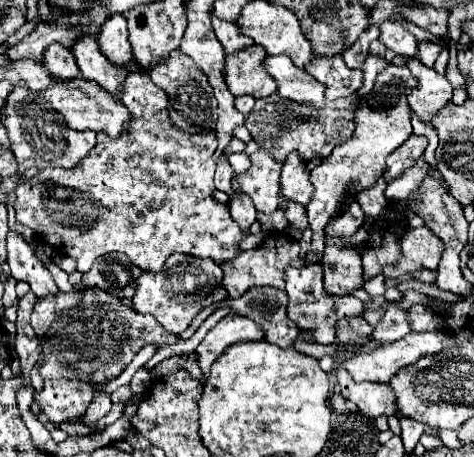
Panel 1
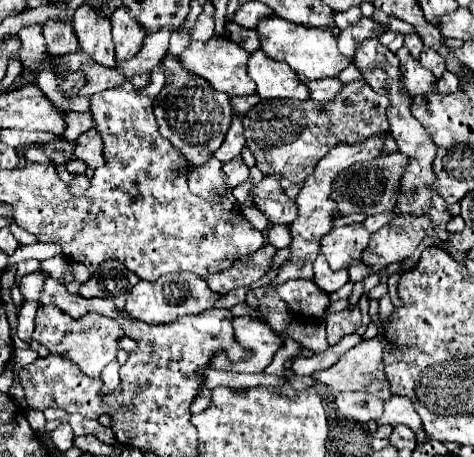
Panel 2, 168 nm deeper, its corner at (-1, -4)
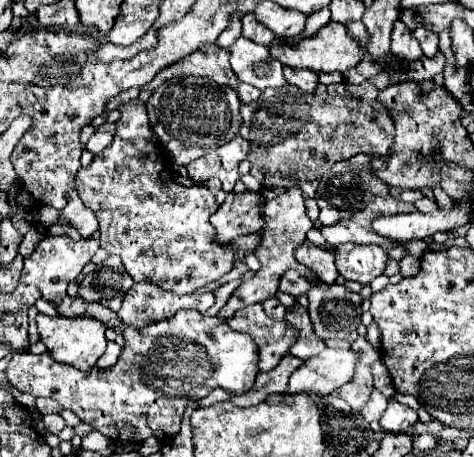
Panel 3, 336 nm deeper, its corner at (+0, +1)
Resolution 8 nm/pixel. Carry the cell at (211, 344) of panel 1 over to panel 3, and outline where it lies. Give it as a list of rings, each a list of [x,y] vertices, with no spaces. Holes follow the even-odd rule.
[[[259,303],[237,311],[229,321],[235,331],[249,333],[259,347],[259,369],[271,371],[289,353],[297,339],[297,329],[287,321],[277,321],[269,317]]]

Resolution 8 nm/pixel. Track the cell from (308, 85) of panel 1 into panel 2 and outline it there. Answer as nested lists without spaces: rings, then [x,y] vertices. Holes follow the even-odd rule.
[[[256,50],[248,60],[248,74],[256,82],[256,92],[260,98],[292,98],[308,100],[310,88],[298,80],[298,74],[288,68],[284,62],[276,62],[270,56],[264,56],[262,50]]]

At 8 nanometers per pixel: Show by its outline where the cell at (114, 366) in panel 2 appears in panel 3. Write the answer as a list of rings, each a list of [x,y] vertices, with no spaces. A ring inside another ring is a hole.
[[[109,341],[105,353],[103,353],[101,359],[97,361],[97,367],[111,367],[111,365],[119,359],[119,355],[121,355],[121,347],[119,347],[115,341]]]

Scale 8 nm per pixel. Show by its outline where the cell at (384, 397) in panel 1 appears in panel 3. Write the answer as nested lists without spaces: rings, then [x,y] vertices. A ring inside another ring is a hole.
[[[389,399],[389,407],[385,415],[381,417],[381,427],[391,433],[407,433],[407,429],[417,421],[417,411],[413,411],[407,405],[397,403],[395,399]]]

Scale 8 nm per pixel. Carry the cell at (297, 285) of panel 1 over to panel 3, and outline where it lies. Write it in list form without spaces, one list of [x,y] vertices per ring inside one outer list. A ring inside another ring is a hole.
[[[287,271],[287,275],[283,275],[283,279],[279,279],[279,291],[299,297],[301,293],[309,291],[309,281],[303,275],[299,275],[297,271]]]

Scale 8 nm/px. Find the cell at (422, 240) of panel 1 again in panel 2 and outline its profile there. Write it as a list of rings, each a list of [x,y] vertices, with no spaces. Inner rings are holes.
[[[398,216],[390,226],[370,236],[370,244],[362,252],[362,258],[374,270],[398,264],[406,254],[412,254],[426,236],[436,236],[430,218]]]

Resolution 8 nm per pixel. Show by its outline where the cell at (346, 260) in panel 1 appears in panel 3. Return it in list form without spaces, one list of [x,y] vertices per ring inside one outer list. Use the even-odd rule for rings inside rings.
[[[309,239],[307,243],[303,243],[303,247],[299,247],[299,251],[295,251],[295,259],[301,265],[315,271],[323,283],[335,283],[335,279],[339,277],[335,267],[335,255],[331,251],[317,247]]]

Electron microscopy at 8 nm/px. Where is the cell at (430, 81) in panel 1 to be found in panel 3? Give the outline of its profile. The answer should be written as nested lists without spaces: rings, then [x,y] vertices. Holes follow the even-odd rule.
[[[401,21],[395,23],[393,27],[393,35],[391,35],[391,51],[397,57],[403,57],[407,61],[415,61],[419,57],[423,57],[423,51],[417,43],[417,39],[413,37],[411,29],[407,25],[403,25]]]

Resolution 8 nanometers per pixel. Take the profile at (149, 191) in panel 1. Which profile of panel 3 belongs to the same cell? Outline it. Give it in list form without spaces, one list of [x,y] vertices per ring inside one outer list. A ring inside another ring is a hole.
[[[139,99],[131,101],[129,105],[121,105],[119,111],[121,119],[117,121],[117,131],[111,145],[95,155],[91,165],[81,167],[75,175],[79,195],[85,207],[89,207],[99,221],[101,247],[107,253],[115,253],[121,257],[133,281],[151,281],[177,295],[193,293],[199,287],[229,273],[235,259],[235,253],[231,249],[215,241],[215,229],[209,223],[209,217],[217,211],[215,195],[205,187],[181,187],[173,181],[171,161],[167,159],[161,145],[153,141],[147,109],[139,103]]]

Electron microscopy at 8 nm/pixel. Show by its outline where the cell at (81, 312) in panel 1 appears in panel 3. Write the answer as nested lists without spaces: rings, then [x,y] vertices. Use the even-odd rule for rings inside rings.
[[[43,313],[37,315],[37,331],[39,339],[45,343],[49,355],[59,363],[69,363],[81,371],[89,371],[95,367],[97,359],[105,351],[105,325],[93,317],[47,317]]]

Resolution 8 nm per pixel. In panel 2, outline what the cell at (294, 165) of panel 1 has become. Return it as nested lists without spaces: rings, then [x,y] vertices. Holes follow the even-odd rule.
[[[270,174],[252,190],[254,202],[272,224],[292,224],[296,220],[296,202],[284,194],[282,176]]]

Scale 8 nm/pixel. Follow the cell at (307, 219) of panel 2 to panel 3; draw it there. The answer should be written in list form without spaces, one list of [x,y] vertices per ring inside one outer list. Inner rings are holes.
[[[291,187],[287,189],[285,193],[281,193],[279,197],[267,201],[263,207],[261,207],[261,215],[265,219],[265,225],[263,225],[263,237],[261,237],[261,243],[257,245],[257,249],[253,251],[255,257],[259,259],[261,267],[259,271],[255,271],[255,277],[251,281],[243,281],[235,291],[233,295],[229,297],[227,305],[219,311],[219,319],[227,321],[235,311],[247,307],[247,305],[255,305],[255,303],[263,303],[265,299],[273,297],[277,293],[277,285],[279,285],[279,277],[289,271],[289,269],[301,269],[303,265],[299,265],[293,257],[293,251],[295,247],[299,247],[303,241],[305,241],[305,235],[307,231],[313,227],[313,223],[309,221],[307,217],[307,211],[305,211],[305,205],[303,205],[303,193],[299,187]]]

